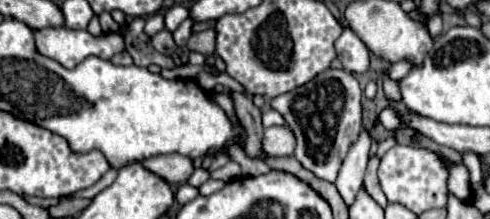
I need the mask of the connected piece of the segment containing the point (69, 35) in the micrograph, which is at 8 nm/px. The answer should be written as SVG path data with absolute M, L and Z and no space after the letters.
M66 27L38 29L34 31L34 39L36 39L36 49L42 55L58 61L68 69L76 67L90 55L96 55L100 59L110 59L112 55L124 51L126 47L124 37L118 33L94 37L88 31L72 31Z

